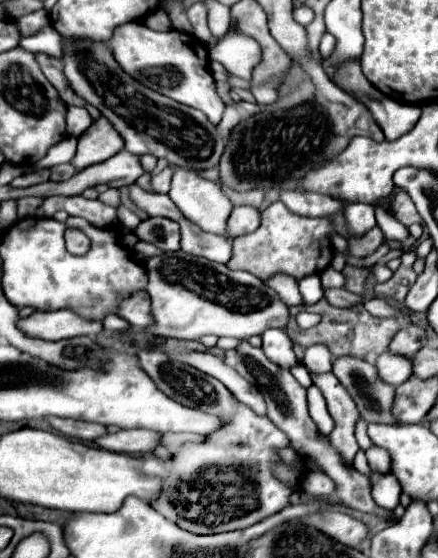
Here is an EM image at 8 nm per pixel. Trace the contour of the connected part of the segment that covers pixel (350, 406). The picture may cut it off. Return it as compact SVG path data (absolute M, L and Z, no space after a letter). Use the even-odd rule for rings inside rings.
M311 373L313 385L317 385L327 401L329 415L335 421L335 429L331 433L331 445L337 449L337 453L353 465L353 457L359 451L357 439L355 439L355 423L359 419L359 411L355 407L355 401L345 393L345 387L337 381L333 373Z

